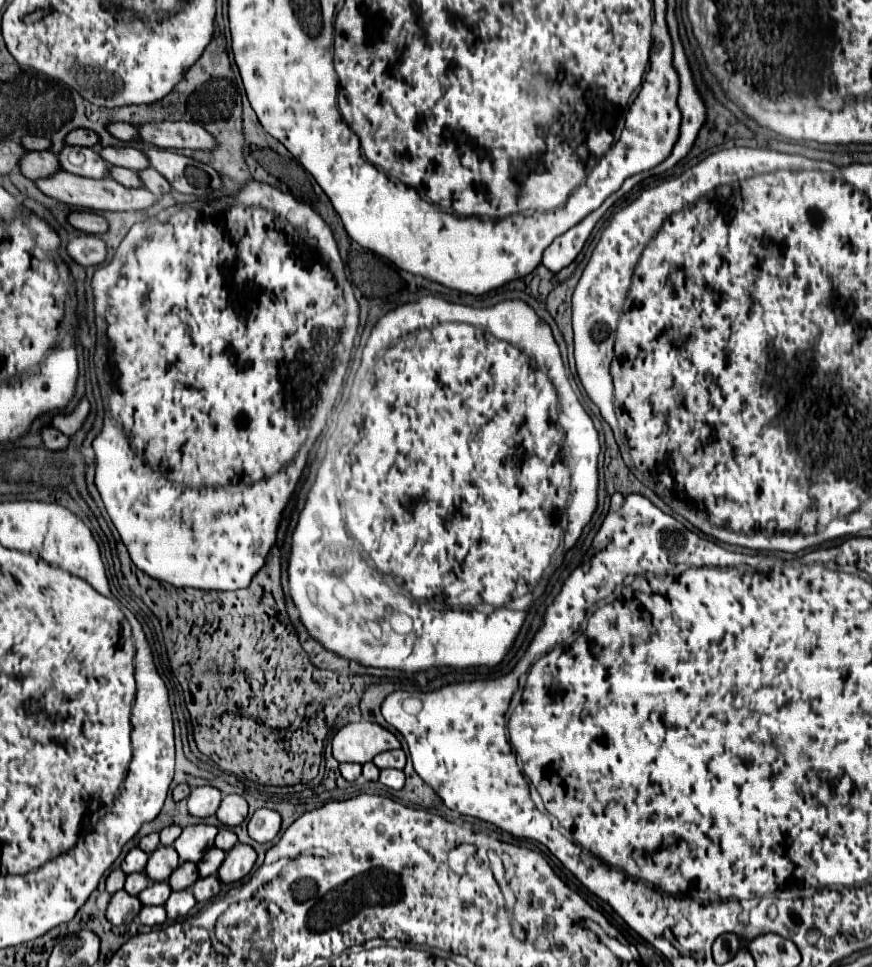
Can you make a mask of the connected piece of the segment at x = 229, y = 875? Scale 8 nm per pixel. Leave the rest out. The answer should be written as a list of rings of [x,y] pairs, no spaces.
[[[237,843],[225,857],[221,869],[219,869],[219,879],[223,883],[233,883],[233,881],[239,881],[243,879],[255,865],[257,861],[257,853],[251,845],[243,845],[243,843]]]

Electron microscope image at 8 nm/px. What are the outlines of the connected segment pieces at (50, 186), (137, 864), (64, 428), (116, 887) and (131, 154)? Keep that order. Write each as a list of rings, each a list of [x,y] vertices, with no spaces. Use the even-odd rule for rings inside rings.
[[[67,171],[55,173],[49,179],[37,181],[37,187],[45,195],[55,197],[55,199],[67,203],[67,205],[87,207],[87,209],[95,209],[95,211],[141,211],[141,209],[149,209],[151,205],[155,205],[159,201],[159,197],[149,193],[145,187],[127,189],[121,183],[113,181],[111,177],[105,177],[105,179],[87,179],[87,177],[79,177],[79,175],[67,173]]]
[[[133,847],[133,849],[127,853],[127,857],[123,859],[121,869],[123,869],[125,873],[137,873],[137,871],[145,871],[147,859],[149,859],[149,855],[147,855],[145,851],[141,851],[139,847]]]
[[[83,399],[83,401],[77,405],[75,411],[71,411],[71,413],[61,413],[61,415],[53,417],[53,427],[71,437],[71,435],[75,435],[75,433],[81,429],[81,425],[85,423],[85,419],[87,419],[87,415],[89,415],[89,409],[91,409],[89,401]]]
[[[121,869],[111,871],[109,877],[107,877],[107,891],[109,891],[109,893],[117,893],[117,891],[121,891],[123,885],[125,885],[125,877],[127,877],[127,875],[125,875]]]
[[[103,147],[99,153],[105,161],[117,167],[127,167],[133,171],[149,167],[149,157],[145,157],[145,153],[135,147]]]

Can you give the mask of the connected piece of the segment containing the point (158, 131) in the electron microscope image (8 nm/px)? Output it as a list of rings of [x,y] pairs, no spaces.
[[[163,121],[163,123],[145,123],[139,125],[141,141],[147,141],[161,149],[199,149],[213,151],[217,139],[193,121]]]

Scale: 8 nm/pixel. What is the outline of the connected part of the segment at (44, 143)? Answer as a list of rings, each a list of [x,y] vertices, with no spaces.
[[[23,137],[21,143],[29,149],[29,151],[39,151],[39,149],[49,149],[51,147],[51,139],[47,137]]]

